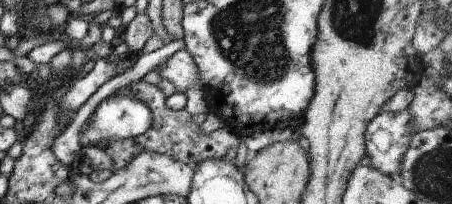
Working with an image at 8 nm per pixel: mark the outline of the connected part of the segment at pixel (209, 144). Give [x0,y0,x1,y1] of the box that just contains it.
[97,79,240,173]

